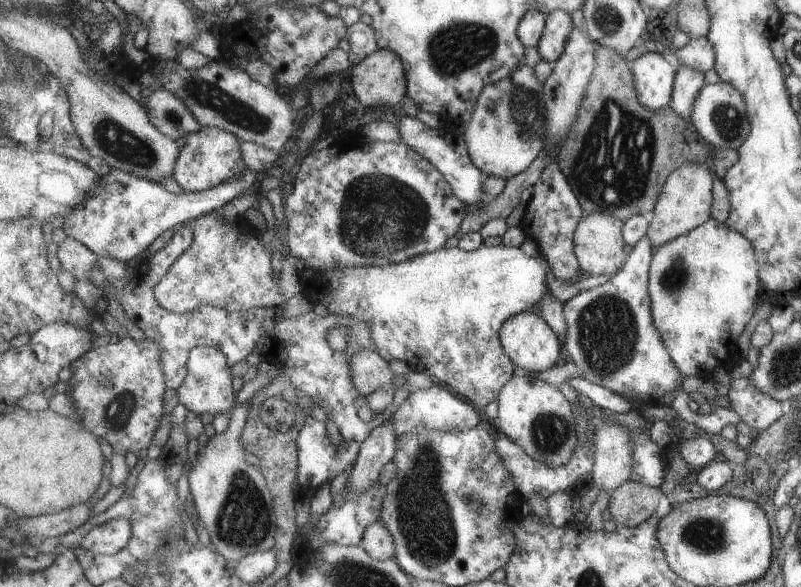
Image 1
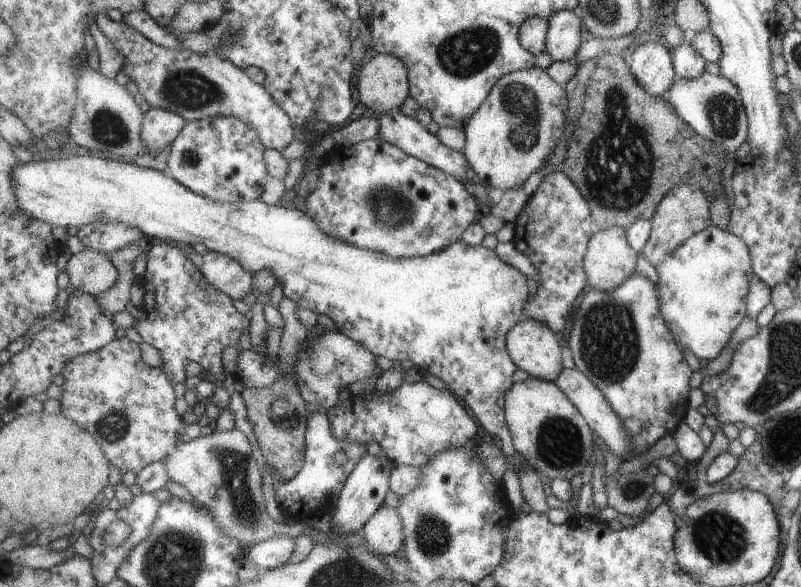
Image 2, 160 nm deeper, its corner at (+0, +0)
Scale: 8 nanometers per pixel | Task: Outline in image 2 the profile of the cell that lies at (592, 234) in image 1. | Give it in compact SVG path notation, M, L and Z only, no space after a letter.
M596 228L584 259L589 287L616 290L635 272L637 258L639 254L628 242L627 229Z

